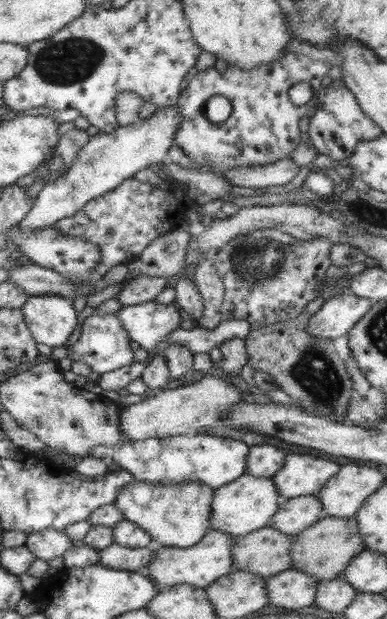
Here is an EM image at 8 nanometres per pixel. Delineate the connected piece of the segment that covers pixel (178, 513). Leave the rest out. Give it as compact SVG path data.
M135 480L127 485L115 504L123 510L125 518L147 530L153 539L166 546L193 547L212 531L213 497L216 489L201 480L181 484L162 484L161 482L142 482Z

